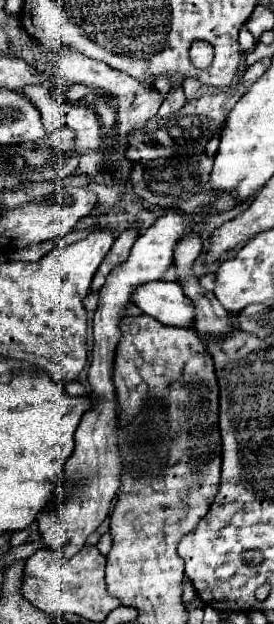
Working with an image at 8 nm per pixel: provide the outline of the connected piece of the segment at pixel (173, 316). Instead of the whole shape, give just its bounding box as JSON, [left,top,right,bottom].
[131,280,195,328]

